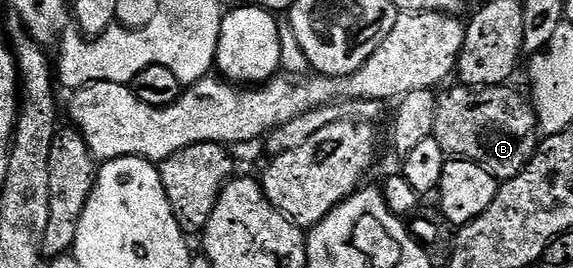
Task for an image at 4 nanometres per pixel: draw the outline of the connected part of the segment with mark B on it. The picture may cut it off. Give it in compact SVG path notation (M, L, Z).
M463 84L449 85L448 91L445 94L442 92L436 94L436 111L434 112L434 132L432 137L438 140L438 144L442 144L445 155L451 156L456 160L463 160L466 162L473 162L478 164L478 168L482 168L486 172L490 172L490 176L495 178L497 183L508 182L514 176L518 176L518 172L522 172L522 168L526 168L526 164L534 157L538 149L538 127L536 125L536 107L532 105L527 97L524 98L516 90L511 90L511 85L505 84L503 86L465 86Z

